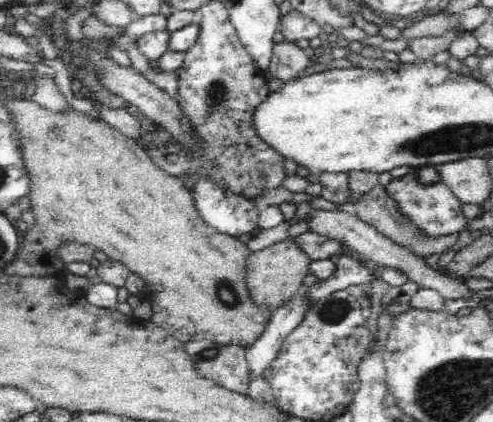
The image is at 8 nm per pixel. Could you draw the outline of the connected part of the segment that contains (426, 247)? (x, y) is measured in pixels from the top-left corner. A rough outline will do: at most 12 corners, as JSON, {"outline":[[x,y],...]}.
{"outline":[[384,186],[354,204],[356,214],[418,258],[444,254],[460,232],[428,238]]}

